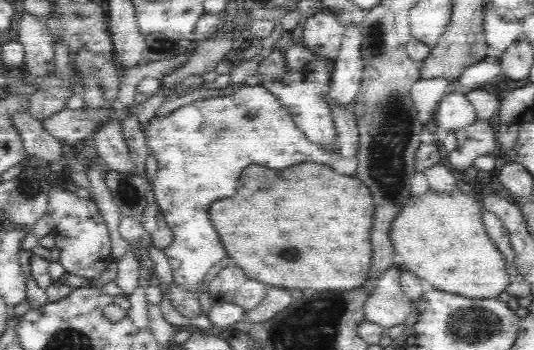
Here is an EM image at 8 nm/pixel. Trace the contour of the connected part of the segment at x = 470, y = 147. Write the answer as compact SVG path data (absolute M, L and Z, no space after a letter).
M476 121L474 125L456 131L458 149L448 155L448 163L452 169L466 173L470 167L474 167L474 161L482 155L496 155L496 135L494 129L488 123Z

